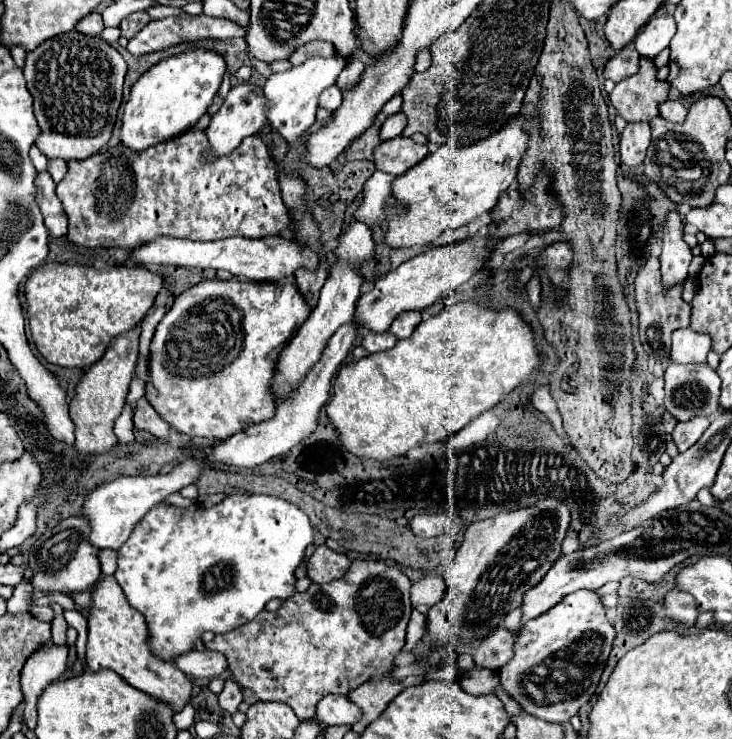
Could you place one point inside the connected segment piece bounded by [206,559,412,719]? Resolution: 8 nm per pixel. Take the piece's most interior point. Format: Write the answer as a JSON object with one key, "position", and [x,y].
{"position":[330,639]}

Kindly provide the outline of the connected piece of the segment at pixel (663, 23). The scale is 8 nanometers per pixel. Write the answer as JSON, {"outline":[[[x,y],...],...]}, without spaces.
{"outline":[[[660,15],[650,19],[634,39],[634,49],[644,57],[656,57],[664,47],[670,45],[676,33],[672,15]]]}

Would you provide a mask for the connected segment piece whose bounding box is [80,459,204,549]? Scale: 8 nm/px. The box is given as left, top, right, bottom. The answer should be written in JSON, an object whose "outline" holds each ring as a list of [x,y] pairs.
{"outline":[[[184,461],[182,465],[174,467],[170,473],[166,475],[152,475],[152,477],[120,477],[120,479],[112,479],[106,481],[98,487],[94,487],[88,495],[86,501],[82,505],[82,517],[90,523],[90,535],[88,541],[94,547],[106,547],[106,549],[118,549],[130,535],[130,531],[134,529],[134,523],[138,523],[138,519],[142,519],[142,515],[154,507],[156,503],[162,503],[170,493],[180,491],[186,485],[192,485],[198,475],[200,475],[200,467],[204,461]]]}

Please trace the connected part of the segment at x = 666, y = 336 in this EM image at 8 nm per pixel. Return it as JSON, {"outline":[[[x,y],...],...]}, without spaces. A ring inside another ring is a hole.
{"outline":[[[650,255],[636,275],[634,289],[636,289],[636,307],[640,313],[640,327],[638,327],[640,341],[650,359],[666,361],[670,357],[670,335],[680,327],[688,327],[690,323],[690,305],[682,299],[684,283],[666,287],[660,275],[660,261]]]}

